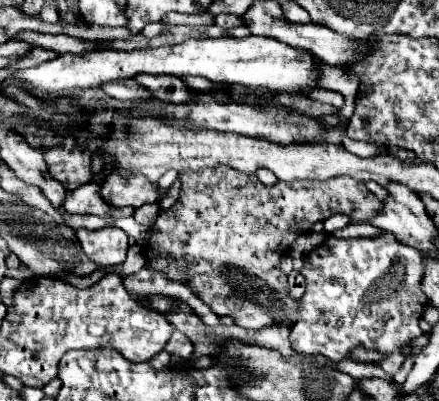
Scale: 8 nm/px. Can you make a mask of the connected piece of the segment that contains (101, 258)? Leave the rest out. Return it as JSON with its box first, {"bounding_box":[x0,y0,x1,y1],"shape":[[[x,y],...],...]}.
{"bounding_box":[76,227,128,267],"shape":[[[104,227],[98,231],[78,229],[76,237],[84,249],[84,253],[102,267],[118,265],[126,259],[128,251],[128,235],[116,227]]]}

